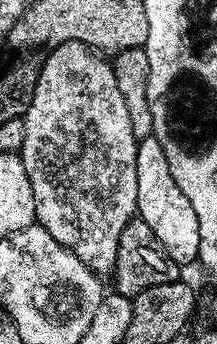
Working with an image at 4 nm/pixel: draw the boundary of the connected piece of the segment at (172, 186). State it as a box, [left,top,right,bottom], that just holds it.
[136,134,200,265]

